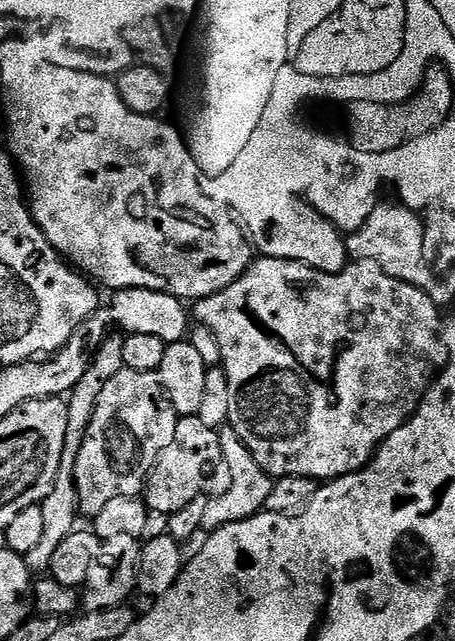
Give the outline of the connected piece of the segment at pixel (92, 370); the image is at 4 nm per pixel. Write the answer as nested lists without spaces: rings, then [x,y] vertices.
[[[120,332],[116,334],[107,333],[101,342],[97,345],[91,366],[79,379],[78,385],[72,388],[68,396],[66,437],[63,443],[62,459],[59,462],[58,474],[55,476],[55,484],[51,488],[50,494],[46,496],[41,504],[42,515],[45,517],[44,533],[40,539],[40,543],[35,546],[34,550],[26,554],[25,560],[27,566],[34,574],[44,574],[51,569],[54,551],[58,550],[58,546],[75,531],[77,527],[76,518],[80,516],[79,500],[77,498],[76,488],[76,466],[78,451],[82,448],[82,442],[89,430],[89,424],[93,418],[93,412],[97,406],[97,400],[100,394],[105,391],[106,383],[114,378],[114,374],[118,374],[124,368],[123,359],[123,343],[125,335]]]

